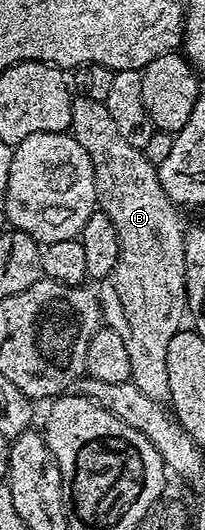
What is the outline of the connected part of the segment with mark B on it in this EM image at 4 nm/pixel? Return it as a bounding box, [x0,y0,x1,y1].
[69,95,187,404]

